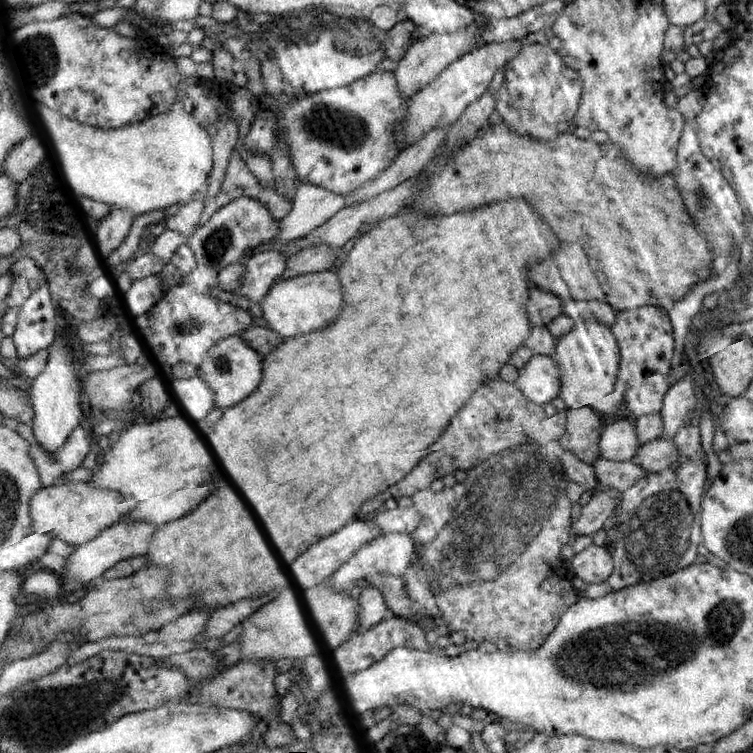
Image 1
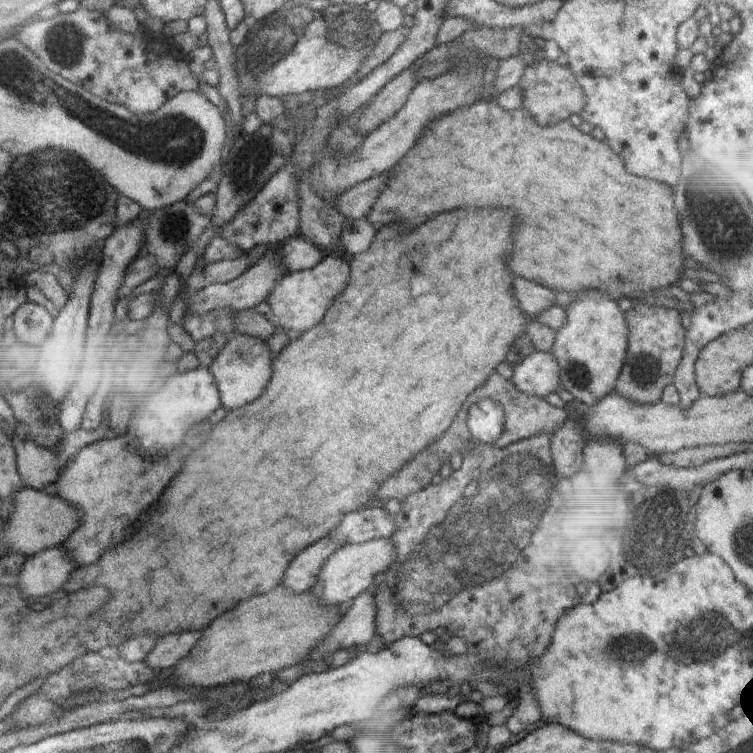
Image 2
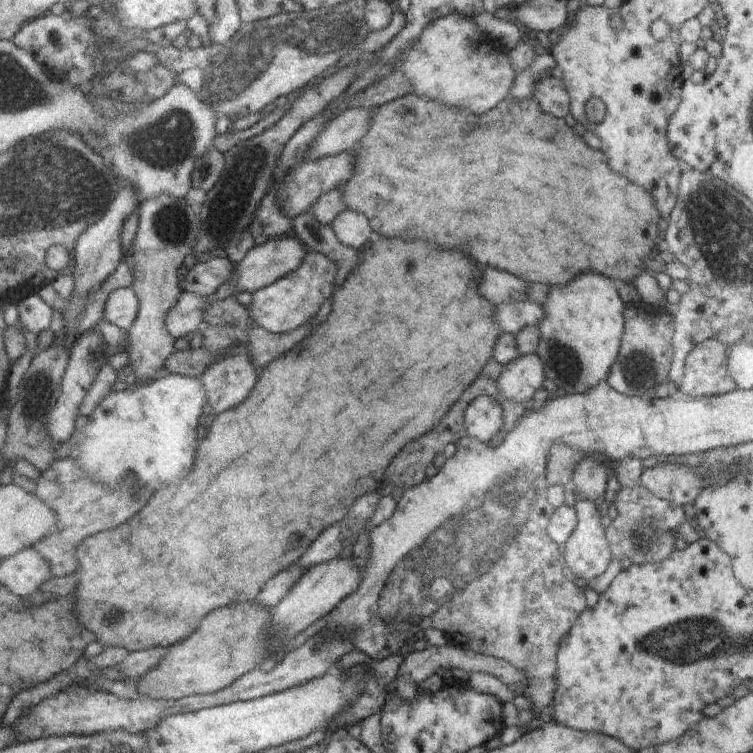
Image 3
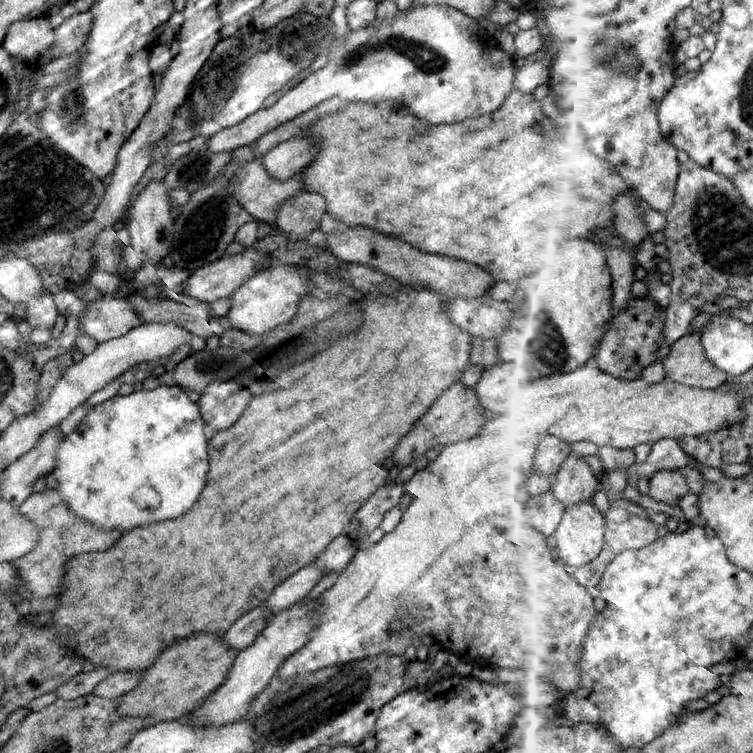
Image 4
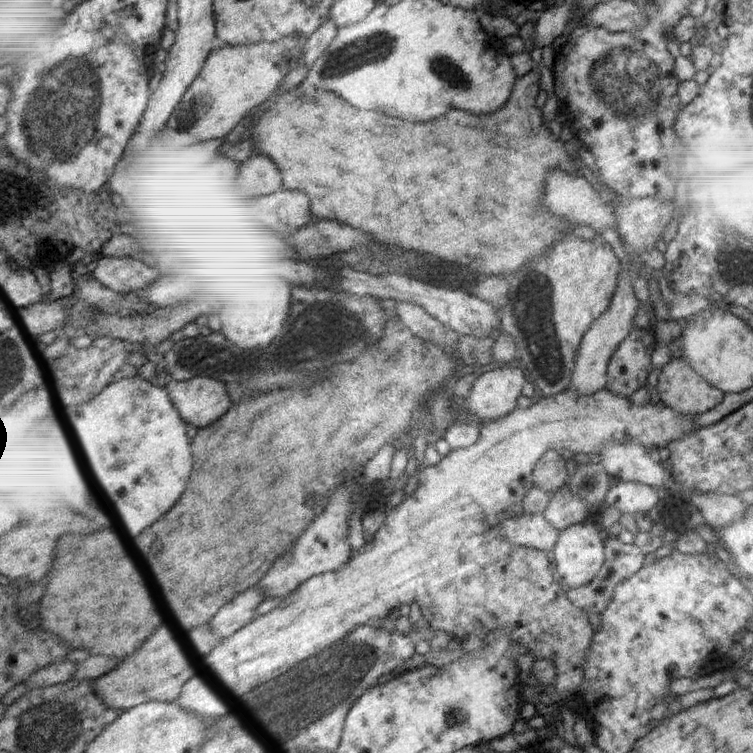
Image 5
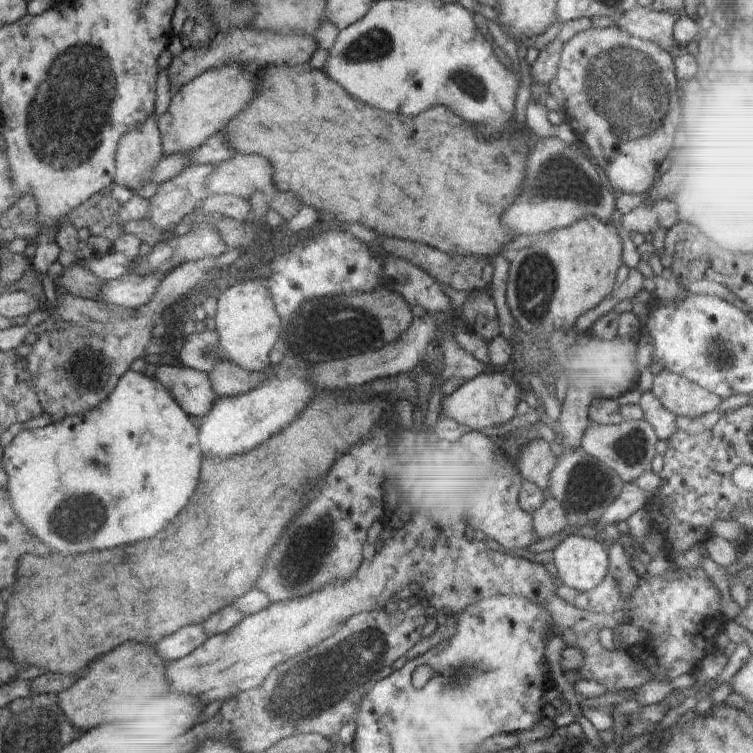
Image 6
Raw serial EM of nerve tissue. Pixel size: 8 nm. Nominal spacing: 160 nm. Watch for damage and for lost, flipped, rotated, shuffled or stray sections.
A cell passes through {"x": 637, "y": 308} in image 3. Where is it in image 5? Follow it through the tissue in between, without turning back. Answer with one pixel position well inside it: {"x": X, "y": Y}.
{"x": 629, "y": 370}

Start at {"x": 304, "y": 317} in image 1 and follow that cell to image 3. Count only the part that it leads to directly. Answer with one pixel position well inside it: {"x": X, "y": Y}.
{"x": 290, "y": 303}

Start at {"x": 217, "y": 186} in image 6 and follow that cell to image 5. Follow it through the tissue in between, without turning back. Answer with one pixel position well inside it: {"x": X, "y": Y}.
{"x": 258, "y": 177}

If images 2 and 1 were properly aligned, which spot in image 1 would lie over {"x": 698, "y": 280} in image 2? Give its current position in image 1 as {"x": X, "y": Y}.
{"x": 687, "y": 284}

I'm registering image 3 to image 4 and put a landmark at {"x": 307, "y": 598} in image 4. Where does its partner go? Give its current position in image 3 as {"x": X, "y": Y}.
{"x": 301, "y": 585}

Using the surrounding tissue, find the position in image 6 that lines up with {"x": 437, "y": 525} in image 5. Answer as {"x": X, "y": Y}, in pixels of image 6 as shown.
{"x": 440, "y": 523}

